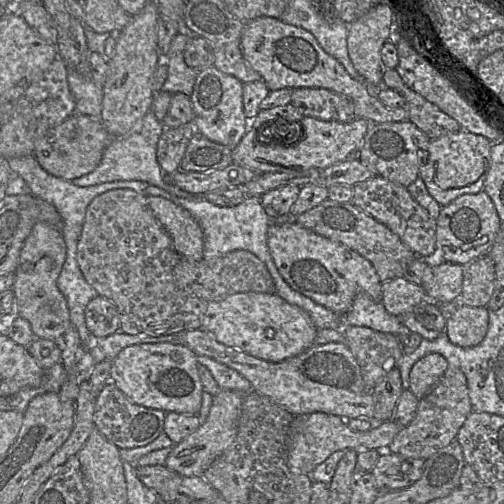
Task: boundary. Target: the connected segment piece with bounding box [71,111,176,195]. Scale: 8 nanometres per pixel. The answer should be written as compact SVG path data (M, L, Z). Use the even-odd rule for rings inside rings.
M149 111L129 134L112 137L110 145L105 149L102 160L95 170L71 182L78 187L88 187L113 181L143 181L173 195L176 185L162 172L156 157L157 144L164 129L163 122Z

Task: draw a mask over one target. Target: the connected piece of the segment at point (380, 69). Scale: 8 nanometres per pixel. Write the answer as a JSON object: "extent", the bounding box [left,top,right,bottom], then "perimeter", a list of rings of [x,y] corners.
{"extent":[347,4,393,87],"perimeter":[[[379,4],[348,26],[347,49],[357,72],[369,87],[382,86],[386,68],[381,59],[381,49],[389,40],[393,10]]]}

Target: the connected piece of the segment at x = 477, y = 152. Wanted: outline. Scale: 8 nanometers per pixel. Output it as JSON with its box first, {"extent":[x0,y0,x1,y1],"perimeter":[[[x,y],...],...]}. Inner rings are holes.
{"extent":[419,129,491,207],"perimeter":[[[462,129],[431,140],[427,159],[419,168],[419,177],[438,204],[444,207],[461,195],[483,190],[490,168],[491,145],[486,137]]]}

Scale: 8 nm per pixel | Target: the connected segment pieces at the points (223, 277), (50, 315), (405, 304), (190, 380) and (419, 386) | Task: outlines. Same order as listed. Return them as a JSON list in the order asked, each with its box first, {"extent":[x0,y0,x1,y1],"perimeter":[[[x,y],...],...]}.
[{"extent":[77,189,275,337],"perimeter":[[[114,189],[96,196],[86,210],[77,244],[77,262],[86,282],[114,303],[120,318],[120,331],[129,335],[158,337],[200,329],[208,304],[242,292],[275,293],[266,265],[246,250],[235,250],[214,259],[191,263],[174,248],[169,234],[157,221],[146,196],[129,189]]]},{"extent":[12,222,71,341],"perimeter":[[[37,222],[21,248],[12,288],[16,298],[15,316],[29,322],[36,339],[56,341],[71,325],[67,301],[57,286],[65,257],[66,246],[61,232],[45,222]]]},{"extent":[381,277,429,317],"perimeter":[[[404,277],[382,283],[381,303],[387,312],[396,317],[403,317],[414,306],[429,300],[425,290]]]},{"extent":[110,343,203,415],"perimeter":[[[182,343],[131,345],[111,361],[110,381],[135,404],[165,412],[197,415],[203,393],[197,366],[196,355]]]},{"extent":[409,353,448,400],"perimeter":[[[430,353],[419,359],[409,374],[409,389],[420,400],[442,378],[448,368],[445,357],[439,353]]]}]

